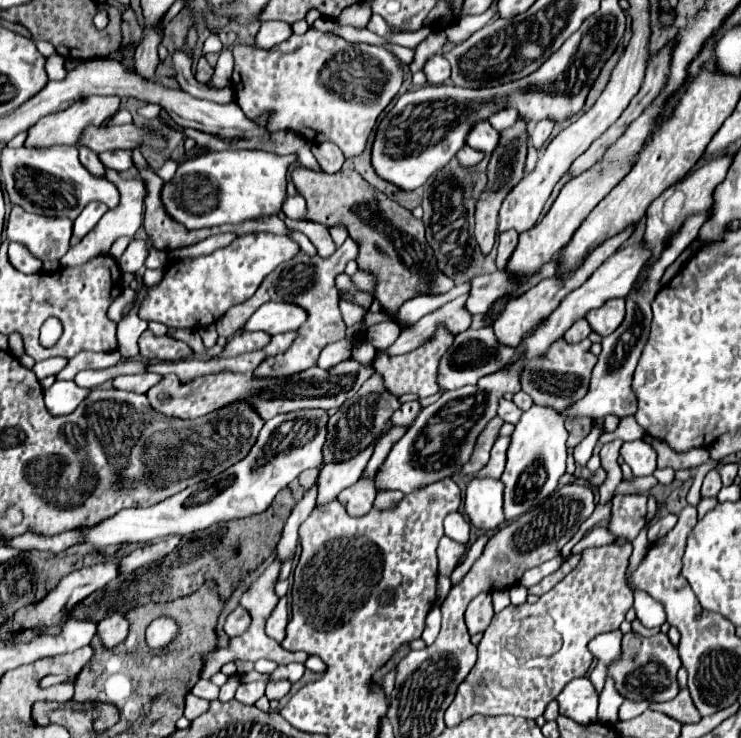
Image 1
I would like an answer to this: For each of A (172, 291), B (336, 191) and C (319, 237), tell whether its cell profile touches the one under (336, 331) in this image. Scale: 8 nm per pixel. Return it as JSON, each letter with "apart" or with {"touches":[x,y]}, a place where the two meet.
{"A":{"touches":[258,286]},"B":{"touches":[358,245]},"C":{"touches":[329,256]}}

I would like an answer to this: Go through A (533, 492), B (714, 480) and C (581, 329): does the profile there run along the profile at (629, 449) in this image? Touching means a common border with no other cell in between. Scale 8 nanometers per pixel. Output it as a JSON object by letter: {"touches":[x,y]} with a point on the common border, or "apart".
{"A":"apart","B":"apart","C":"apart"}

